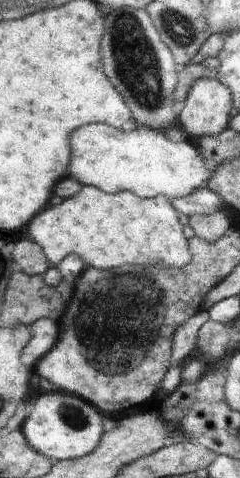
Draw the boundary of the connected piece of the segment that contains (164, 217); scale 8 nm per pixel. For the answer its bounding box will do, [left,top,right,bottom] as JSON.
[28,187,191,269]

